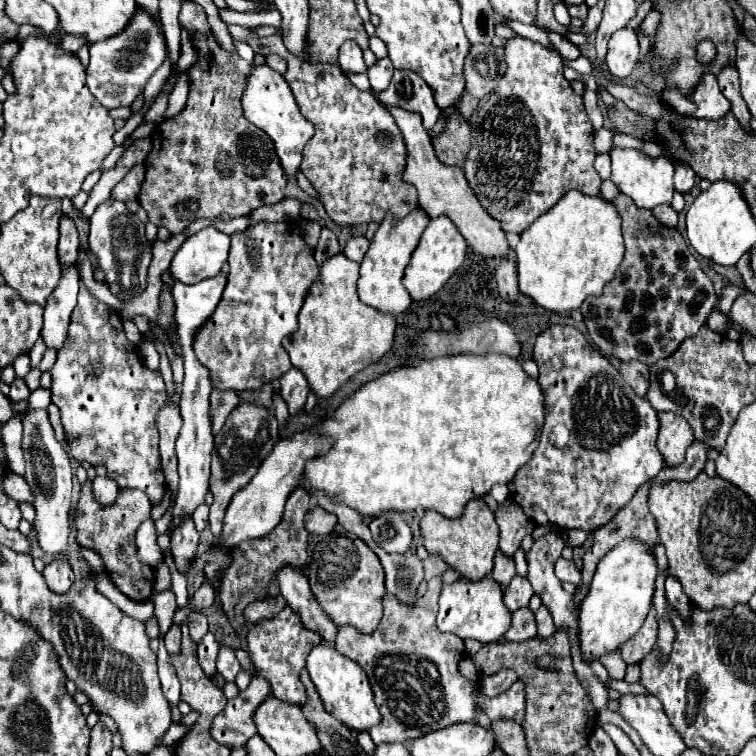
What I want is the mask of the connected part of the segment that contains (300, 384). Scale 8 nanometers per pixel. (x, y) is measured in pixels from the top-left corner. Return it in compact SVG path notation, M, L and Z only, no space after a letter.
M291 367L279 379L279 383L281 383L281 395L289 405L289 413L297 413L305 405L305 399L307 399L309 391L311 391L307 379L303 377L303 373L297 367Z

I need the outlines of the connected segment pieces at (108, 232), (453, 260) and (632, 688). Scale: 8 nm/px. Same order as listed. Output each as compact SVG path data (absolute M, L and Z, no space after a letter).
M105 201L89 219L89 249L97 257L97 267L105 273L105 283L119 299L131 299L147 287L147 267L151 251L145 237L145 223L131 213L123 201Z
M447 215L431 219L431 225L423 231L421 241L411 255L411 261L403 277L403 285L413 297L413 301L423 301L435 295L447 283L447 279L463 265L465 253L467 253L467 241L459 233L459 229L453 225L453 221L449 221Z
M609 681L609 687L617 689L619 693L647 693L639 683L627 683L627 681Z

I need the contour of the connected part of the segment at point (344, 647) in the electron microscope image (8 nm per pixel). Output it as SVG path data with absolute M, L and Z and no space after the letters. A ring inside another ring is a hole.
M433 577L429 581L427 593L413 607L405 607L403 603L399 603L397 597L387 593L383 597L385 615L375 633L365 635L349 625L339 627L335 649L355 661L367 673L375 693L375 703L383 717L381 725L369 731L375 745L411 743L413 739L425 733L443 729L453 723L475 723L475 703L485 709L491 721L499 717L507 717L517 723L523 721L525 691L521 681L515 681L507 693L495 699L483 699L477 693L477 687L473 687L459 673L459 661L465 655L465 641L457 635L441 633L435 625L437 599L441 595L441 587L441 577Z

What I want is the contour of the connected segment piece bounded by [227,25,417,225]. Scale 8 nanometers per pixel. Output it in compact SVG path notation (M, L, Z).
M227 25L227 29L233 39L249 43L255 53L277 53L287 59L289 87L301 113L315 125L315 135L303 151L301 171L319 193L327 215L335 223L381 223L387 211L405 217L417 205L415 189L401 179L405 169L405 143L401 141L401 131L371 91L359 91L353 87L339 65L311 65L295 53L289 53L279 33L271 37L255 37L251 29L237 29L233 25Z

